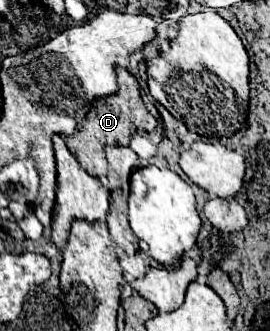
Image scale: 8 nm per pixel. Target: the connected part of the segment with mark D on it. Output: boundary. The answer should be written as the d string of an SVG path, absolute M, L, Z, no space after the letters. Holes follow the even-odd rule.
M155 35L154 39L150 43L148 43L148 45L145 45L141 50L133 53L130 56L125 56L125 55L120 54L118 57L116 57L116 67L119 66L118 69L116 69L116 73L118 73L118 91L116 91L116 93L114 93L114 95L110 95L110 97L100 97L100 99L96 99L96 101L94 101L94 103L92 103L92 107L90 107L90 111L88 111L88 115L86 115L86 117L84 117L84 121L82 121L82 123L80 123L80 125L78 125L78 127L76 127L76 131L74 131L74 135L64 135L64 141L66 141L66 145L68 145L68 149L70 149L70 151L72 151L72 153L74 153L74 157L76 157L76 159L78 159L78 163L80 163L80 165L82 165L82 167L84 167L84 169L86 169L86 171L88 171L88 173L90 173L90 175L94 175L94 177L100 177L100 175L104 175L104 173L106 173L106 157L104 157L104 147L106 147L106 145L130 145L130 139L132 139L132 135L134 135L134 133L136 133L136 131L150 131L150 133L154 133L154 129L156 129L156 119L158 121L158 126L157 126L158 130L160 130L160 131L162 130L162 132L164 131L164 125L163 125L162 118L155 107L155 100L149 94L147 94L147 91L144 93L145 90L143 90L143 89L141 89L142 97L140 97L140 89L138 89L138 82L139 82L139 84L141 84L140 85L141 88L144 88L142 86L147 85L147 73L146 73L147 62L156 59L156 57L158 57L160 55L160 53L164 53L164 52L162 52L160 50L160 45L159 45L159 42L156 40L156 35ZM142 60L145 61L146 71L144 72L143 75L140 75L141 79L138 79L138 81L136 81L136 77L134 77L134 76L138 76L138 68L140 69L139 72L140 73L142 72L141 71L142 66L140 66L142 64Z

